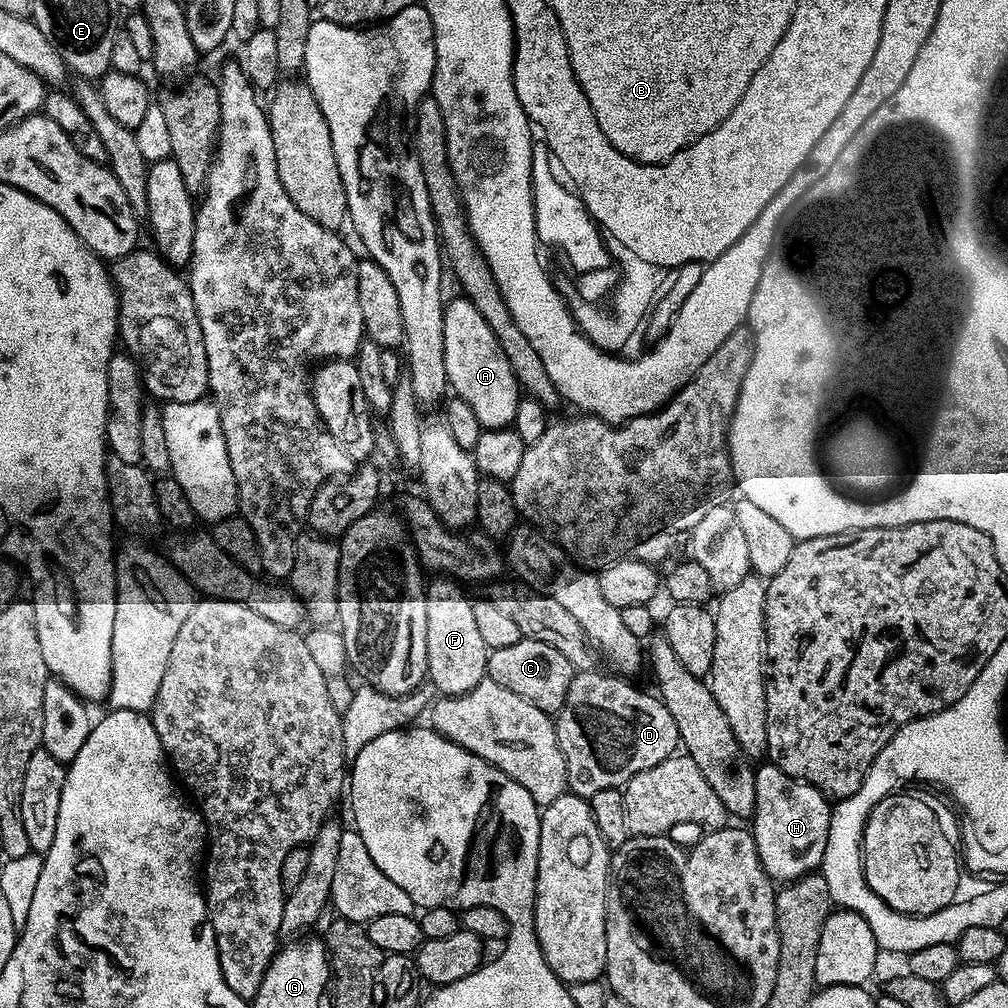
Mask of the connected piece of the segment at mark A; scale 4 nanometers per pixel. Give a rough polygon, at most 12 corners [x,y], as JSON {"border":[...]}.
{"border":[[444,305],[448,387],[481,429],[506,428],[522,389],[478,307]]}

